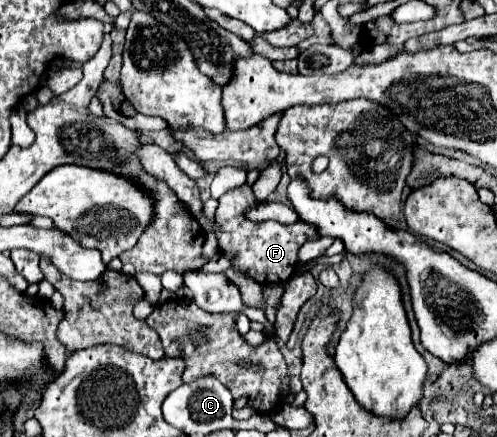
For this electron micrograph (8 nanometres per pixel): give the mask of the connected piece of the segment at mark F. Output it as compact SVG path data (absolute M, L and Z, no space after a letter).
M238 186L230 192L226 192L218 200L218 210L216 210L216 236L220 242L220 252L226 256L232 256L232 270L250 276L258 284L282 284L286 282L294 272L298 264L298 250L302 248L304 242L316 236L314 226L306 222L296 222L296 224L280 224L274 220L268 222L252 222L246 218L246 210L252 206L258 206L260 202L256 200L254 192L250 186Z

